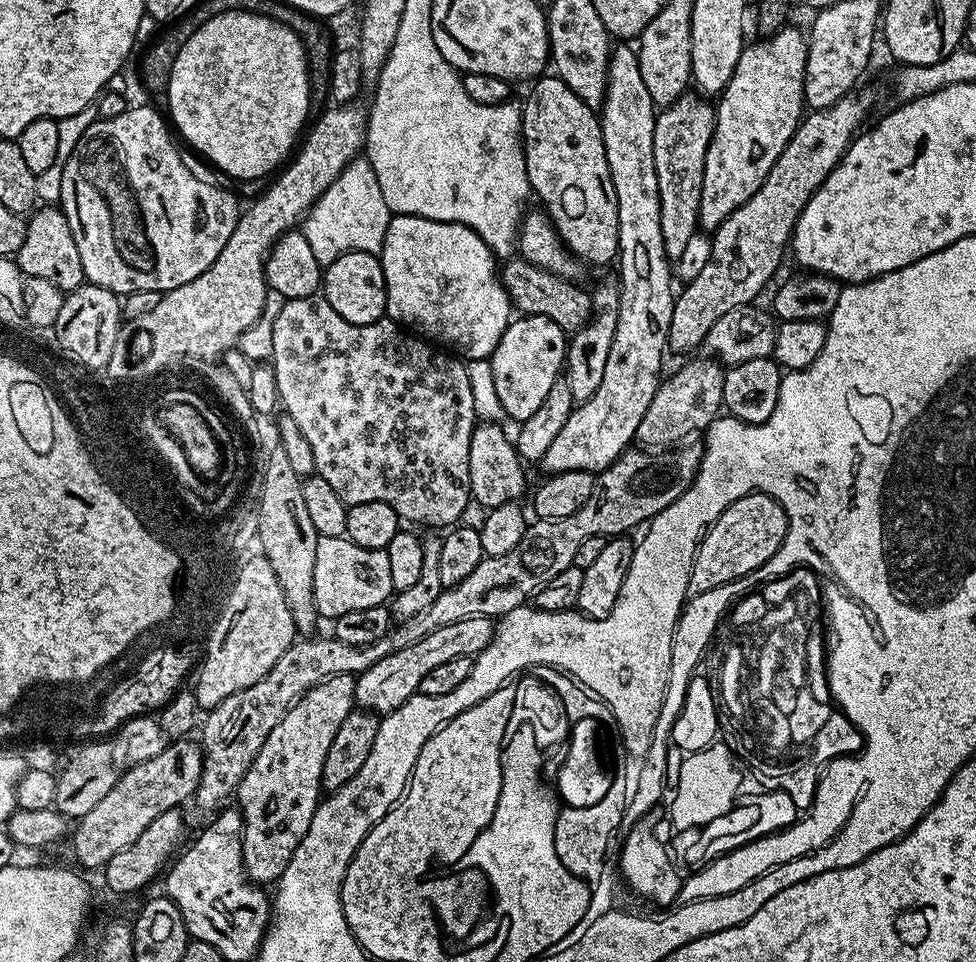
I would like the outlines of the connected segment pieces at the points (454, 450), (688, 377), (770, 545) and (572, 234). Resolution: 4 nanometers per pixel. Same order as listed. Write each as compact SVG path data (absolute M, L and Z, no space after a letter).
M315 295L286 300L285 306L275 319L270 363L278 378L283 411L290 418L294 418L294 422L298 422L302 438L306 438L306 442L310 442L310 450L314 450L316 472L333 486L334 492L345 504L354 506L362 502L386 502L404 522L417 520L420 524L452 526L459 521L462 510L466 510L470 503L470 438L478 423L474 410L474 394L470 391L468 365L463 359L433 346L423 338L409 334L395 320L381 318L372 324L346 322L346 318L342 318L342 314L338 314L338 310L334 310L328 300Z
M703 358L680 368L661 383L642 422L638 422L636 440L648 450L668 450L687 441L695 432L703 433L721 415L725 369L715 359Z
M754 492L736 499L707 529L696 548L686 598L732 583L763 566L778 551L787 536L788 515L776 499Z
M555 74L541 75L532 86L528 101L522 104L529 189L544 203L543 211L551 218L560 240L585 265L613 263L620 246L618 194L614 194L614 178L606 162L600 117Z

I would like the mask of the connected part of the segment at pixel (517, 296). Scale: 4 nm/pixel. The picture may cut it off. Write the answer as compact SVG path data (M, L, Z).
M512 258L505 264L508 265L505 268L503 265L498 275L517 313L550 318L550 322L554 322L566 334L584 327L592 317L592 293L587 287L579 288L581 286L579 283L550 274L523 258Z

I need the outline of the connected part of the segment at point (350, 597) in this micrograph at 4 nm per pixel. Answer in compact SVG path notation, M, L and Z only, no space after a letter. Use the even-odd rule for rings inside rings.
M347 536L320 537L318 554L314 554L314 606L317 617L324 619L325 616L328 622L334 622L342 614L351 614L354 610L370 610L370 606L387 605L393 592L390 582L390 558L385 549L358 546Z

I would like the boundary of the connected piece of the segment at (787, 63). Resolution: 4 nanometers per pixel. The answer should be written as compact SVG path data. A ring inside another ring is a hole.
M785 26L772 36L757 39L757 44L749 43L738 58L736 73L730 78L724 91L718 97L716 110L716 129L710 146L706 150L706 162L702 174L702 202L700 203L700 228L715 230L738 206L745 204L766 182L766 174L778 162L778 154L790 142L794 130L799 126L806 112L804 103L804 71L808 57L807 35L793 26Z

